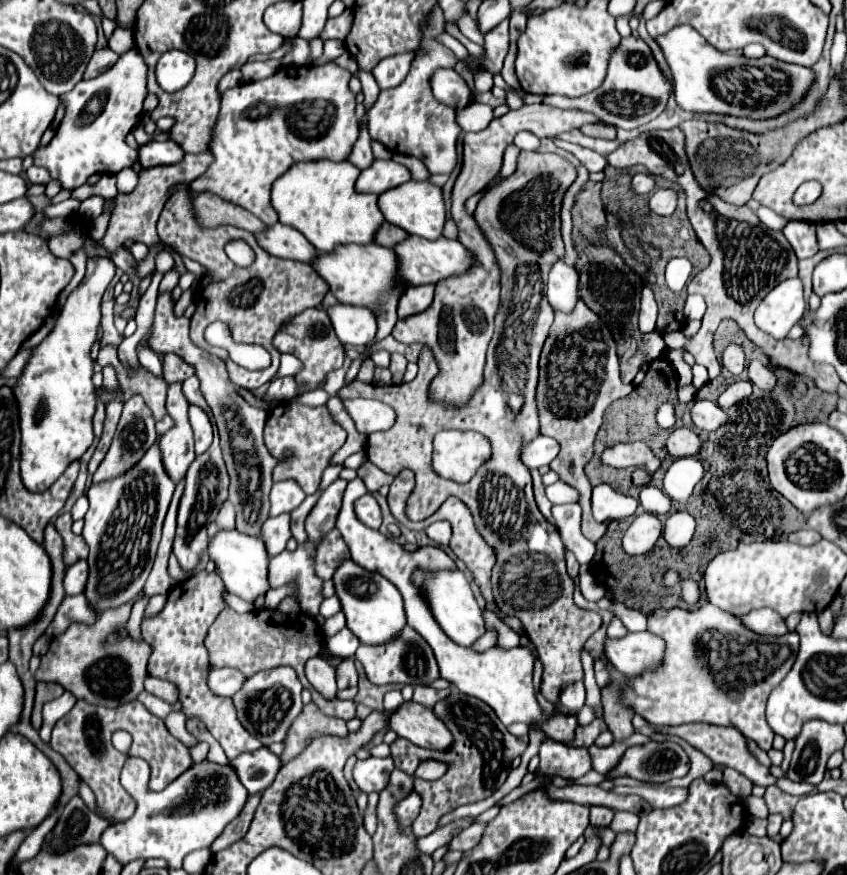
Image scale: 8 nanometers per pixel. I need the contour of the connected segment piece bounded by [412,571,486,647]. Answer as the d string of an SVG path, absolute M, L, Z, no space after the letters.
M416 571L414 573L414 583L424 591L428 605L432 609L432 615L436 617L438 625L444 629L444 633L456 641L462 647L472 647L478 637L486 633L482 609L474 599L474 593L470 589L470 583L466 581L462 571L438 571L438 573L424 573Z

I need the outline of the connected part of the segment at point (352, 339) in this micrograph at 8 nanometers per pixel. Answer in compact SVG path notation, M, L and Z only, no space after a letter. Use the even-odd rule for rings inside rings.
M338 303L328 309L328 315L344 345L364 347L376 337L376 317L364 307Z

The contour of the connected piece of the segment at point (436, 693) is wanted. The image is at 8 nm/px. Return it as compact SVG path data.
M416 685L414 687L414 697L412 701L420 703L420 705L426 705L426 707L432 707L434 703L438 703L440 699L448 697L450 689L432 689L428 685Z

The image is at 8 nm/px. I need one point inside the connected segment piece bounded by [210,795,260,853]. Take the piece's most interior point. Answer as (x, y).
(236, 829)

